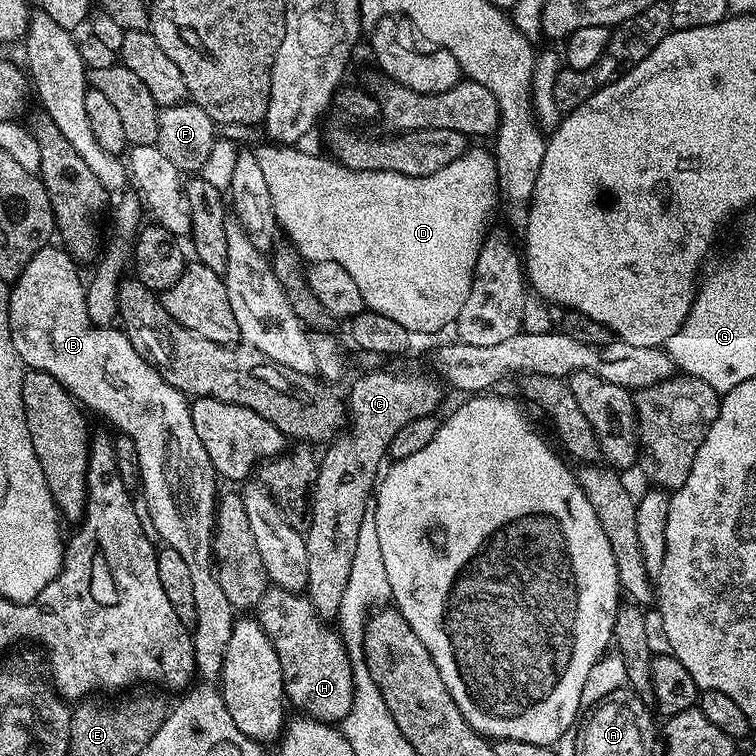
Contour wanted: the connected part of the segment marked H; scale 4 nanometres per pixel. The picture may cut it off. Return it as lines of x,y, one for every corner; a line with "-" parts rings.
269,587
262,598
258,609
258,619
262,630
270,638
274,650
278,654
278,662
282,662
282,678
284,694
289,705
297,708
297,713
305,717
325,722
343,721
344,715
352,705
352,662
348,657
348,648
339,631
327,632
325,621
316,615
314,606
307,595
299,592
287,592
281,588

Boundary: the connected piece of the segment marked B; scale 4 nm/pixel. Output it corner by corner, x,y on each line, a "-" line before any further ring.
60,246
46,247
30,258
8,294
8,317
14,350
18,350
21,362
31,371
50,374
50,378
58,381
77,404
89,413
101,412
117,428
117,433
128,436
136,444
140,471
138,488
144,491
142,502
150,514
150,522
154,522
157,537
161,541
164,539
167,547
178,550
186,566
190,566
196,603
196,623
191,633
199,675
204,675
208,680
215,676
217,679
224,666
224,651
230,642
232,627
238,619
237,609
230,606
230,598
226,598
222,586
218,586
214,571
212,537
218,503
218,477
212,471
212,463
208,461
202,438
198,438
198,430
194,430
189,397
170,386
170,382
162,378
159,368
132,345
132,339
119,327
97,328
92,324
87,313
86,284
84,280
80,281
79,271
81,269
76,261

